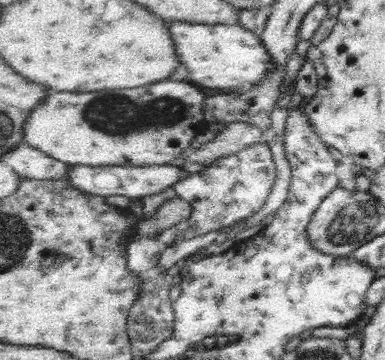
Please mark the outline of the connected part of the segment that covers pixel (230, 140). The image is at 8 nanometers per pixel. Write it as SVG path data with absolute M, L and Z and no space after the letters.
M232 122L225 125L221 132L215 133L215 138L199 148L189 146L183 153L183 158L189 163L211 165L219 158L227 157L241 150L249 150L250 146L261 143L263 130L254 124Z

